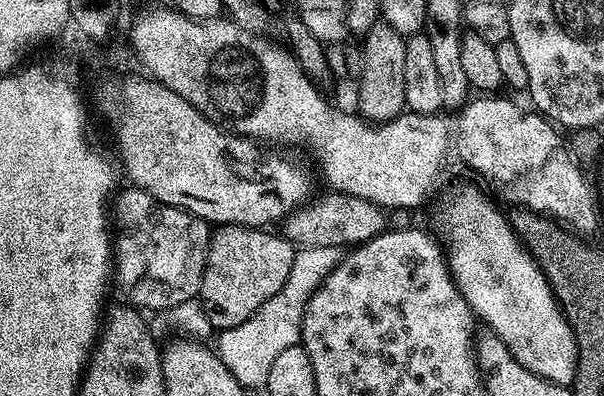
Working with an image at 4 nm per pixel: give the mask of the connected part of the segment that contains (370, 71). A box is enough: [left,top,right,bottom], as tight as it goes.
[356,22,406,122]

